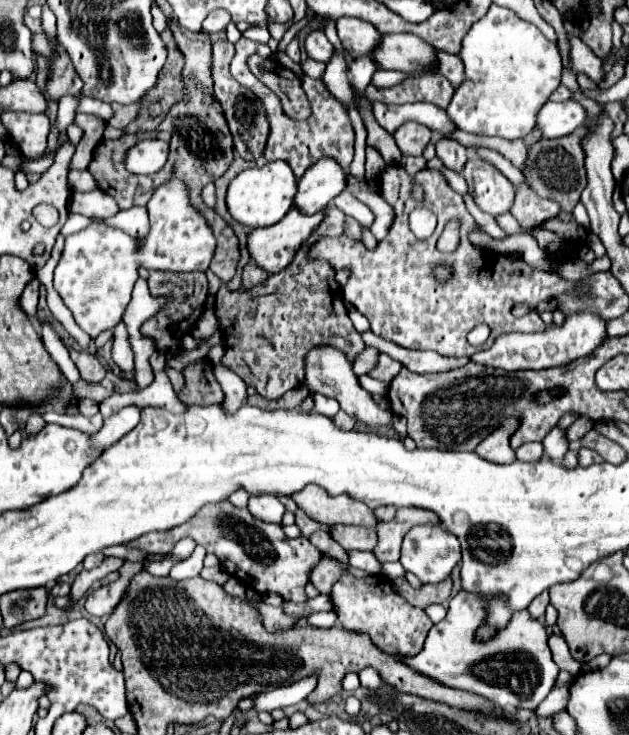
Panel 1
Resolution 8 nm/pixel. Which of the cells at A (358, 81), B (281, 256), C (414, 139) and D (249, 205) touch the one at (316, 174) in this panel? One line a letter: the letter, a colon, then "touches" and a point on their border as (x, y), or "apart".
A: apart
B: touches (307, 213)
C: apart
D: touches (296, 193)

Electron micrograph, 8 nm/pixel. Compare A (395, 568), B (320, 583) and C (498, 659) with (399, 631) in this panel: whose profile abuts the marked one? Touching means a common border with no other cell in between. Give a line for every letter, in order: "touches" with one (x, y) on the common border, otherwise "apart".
A: touches (387, 577)
B: touches (335, 582)
C: touches (422, 647)

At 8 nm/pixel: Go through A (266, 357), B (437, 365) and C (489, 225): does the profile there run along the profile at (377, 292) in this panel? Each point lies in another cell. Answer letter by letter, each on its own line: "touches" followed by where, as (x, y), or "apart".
A: touches (323, 259)
B: touches (416, 349)
C: touches (469, 212)

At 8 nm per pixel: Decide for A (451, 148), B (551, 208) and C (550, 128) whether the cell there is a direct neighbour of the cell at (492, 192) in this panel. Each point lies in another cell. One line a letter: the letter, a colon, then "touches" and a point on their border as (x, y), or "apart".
A: touches (465, 163)
B: touches (513, 200)
C: apart

